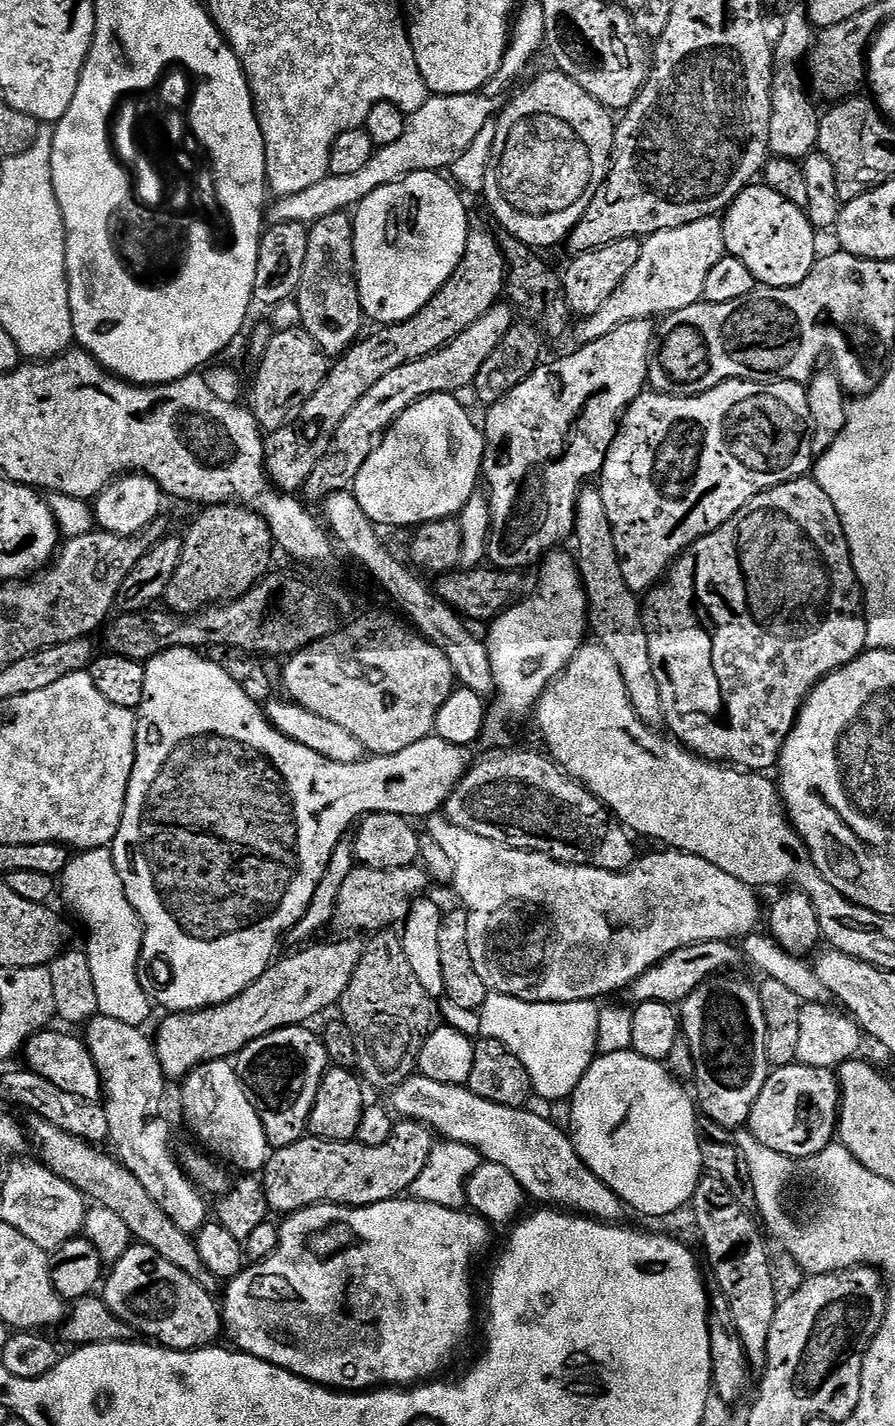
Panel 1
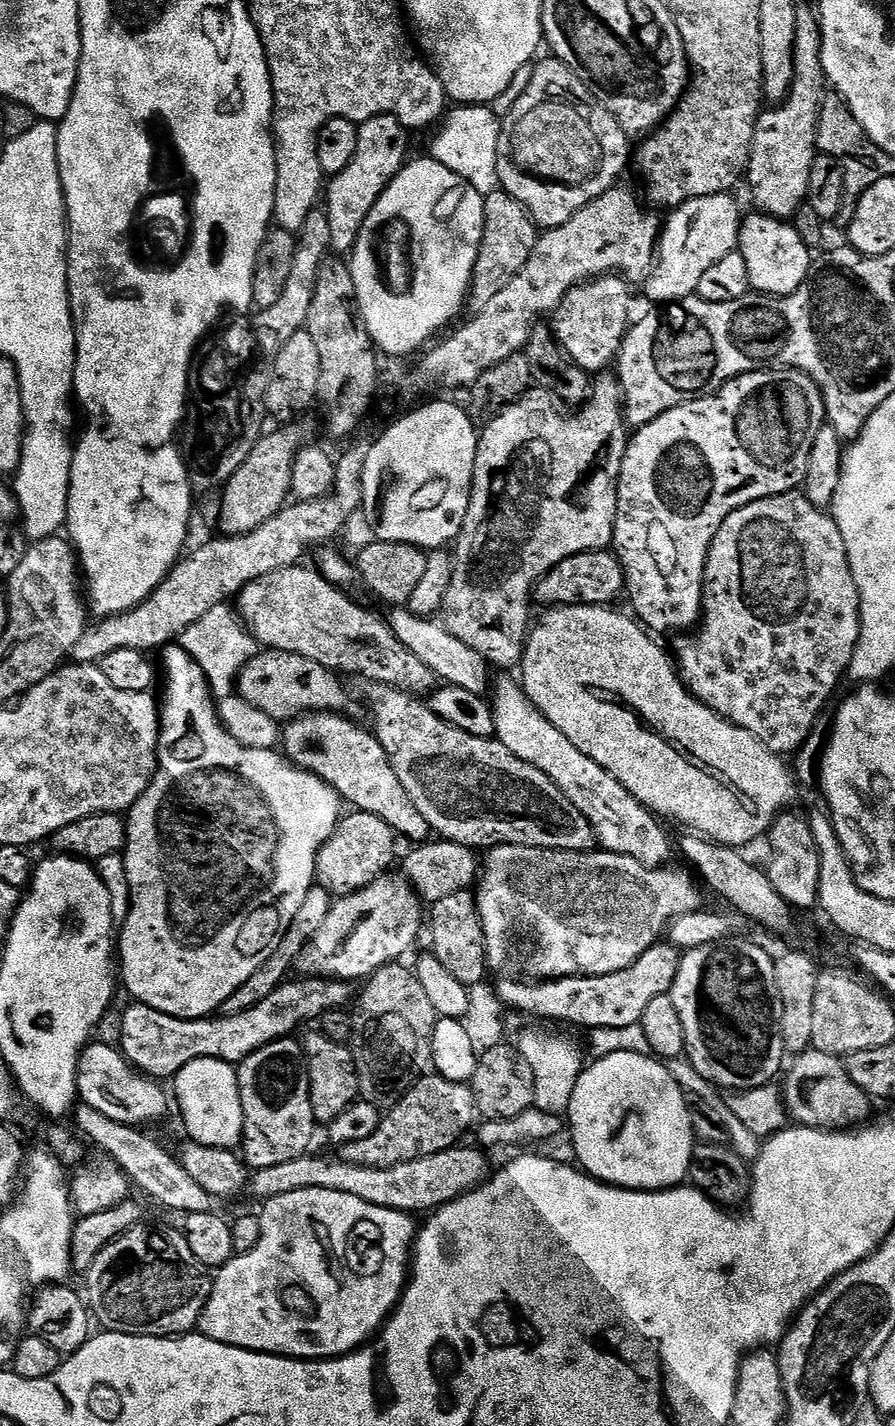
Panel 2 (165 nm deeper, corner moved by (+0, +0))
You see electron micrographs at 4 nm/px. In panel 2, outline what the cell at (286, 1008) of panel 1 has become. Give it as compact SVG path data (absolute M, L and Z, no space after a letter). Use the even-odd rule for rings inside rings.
M385 874L378 877L370 886L349 896L341 896L333 903L330 914L326 914L318 934L306 942L306 950L298 954L295 971L300 976L325 976L327 980L360 982L382 966L403 961L404 955L412 948L412 943L422 936L422 901L416 895L412 884L403 874Z

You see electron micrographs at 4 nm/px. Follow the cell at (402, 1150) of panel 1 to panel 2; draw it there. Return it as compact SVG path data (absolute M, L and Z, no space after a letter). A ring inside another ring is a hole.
M425 1074L408 1089L398 1103L383 1113L378 1130L370 1134L370 1138L362 1138L362 1142L341 1144L338 1148L339 1159L347 1164L357 1164L360 1168L389 1168L402 1162L410 1162L414 1158L422 1158L430 1154L438 1154L447 1148L455 1148L461 1143L460 1135L473 1127L478 1113L474 1094L467 1083L448 1081L437 1074Z

